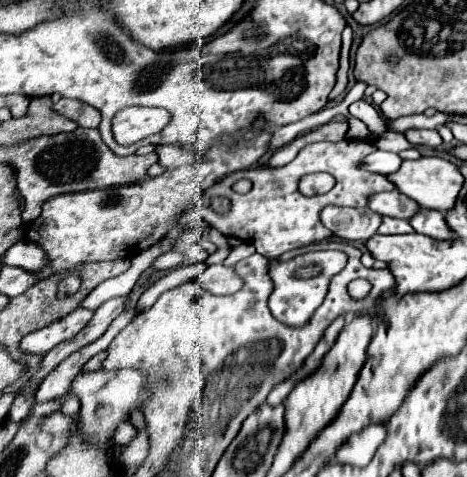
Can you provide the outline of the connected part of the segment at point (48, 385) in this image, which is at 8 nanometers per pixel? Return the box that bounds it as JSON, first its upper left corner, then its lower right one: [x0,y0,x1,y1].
[37,309,137,403]

